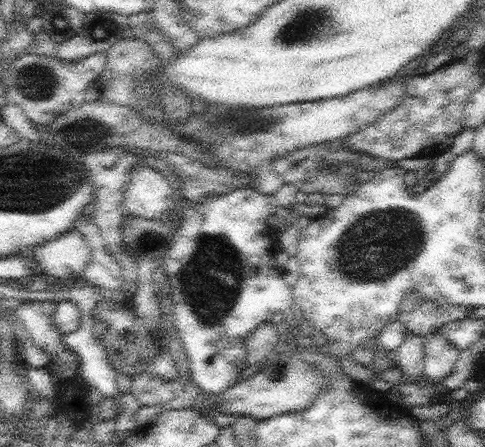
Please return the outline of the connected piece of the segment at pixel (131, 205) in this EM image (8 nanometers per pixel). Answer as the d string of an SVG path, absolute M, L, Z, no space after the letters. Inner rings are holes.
M138 161L130 173L122 206L132 217L160 218L174 205L174 183L148 161Z

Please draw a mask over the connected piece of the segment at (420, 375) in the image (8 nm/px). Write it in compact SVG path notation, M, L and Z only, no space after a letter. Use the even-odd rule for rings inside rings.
M408 330L406 340L393 353L395 365L403 370L407 381L415 382L424 379L424 345L425 338L416 336Z

